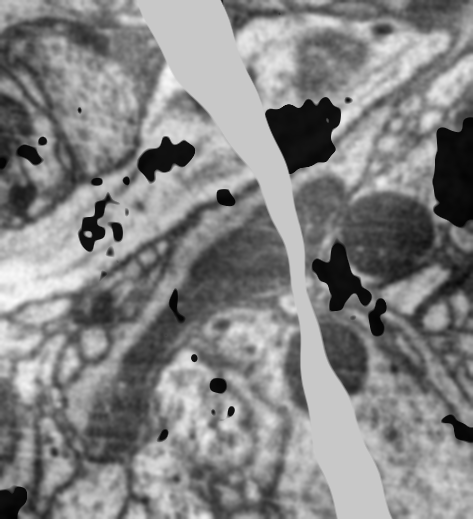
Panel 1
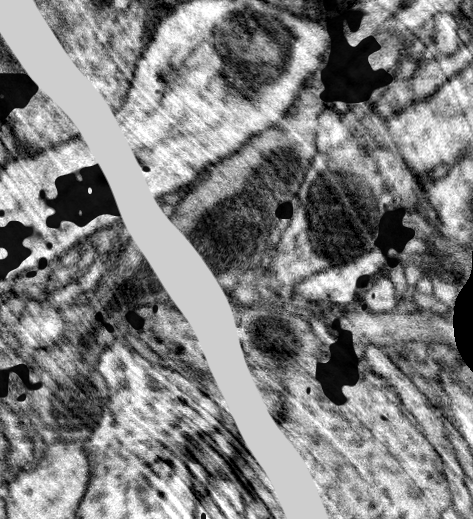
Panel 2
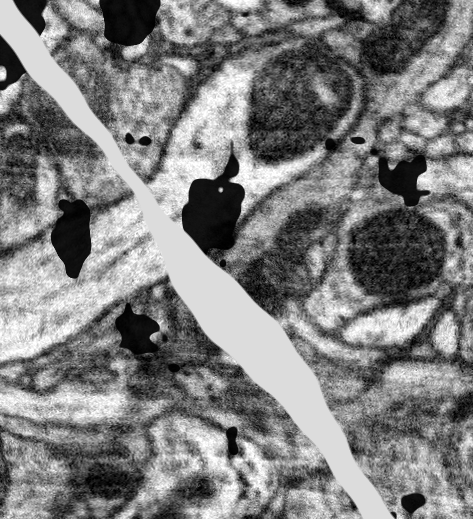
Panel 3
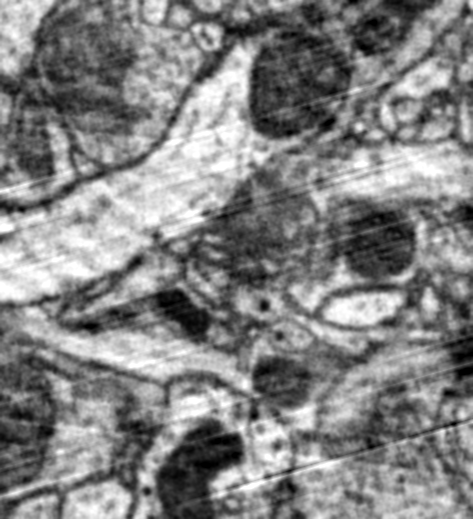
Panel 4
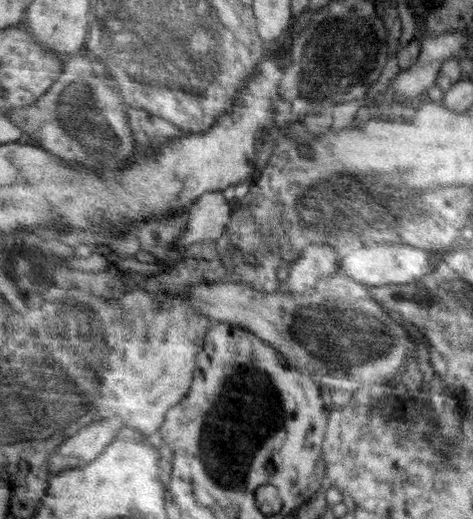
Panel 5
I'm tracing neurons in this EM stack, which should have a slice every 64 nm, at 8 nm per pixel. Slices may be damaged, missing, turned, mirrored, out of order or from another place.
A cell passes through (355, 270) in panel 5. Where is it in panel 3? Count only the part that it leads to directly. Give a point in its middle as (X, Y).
(397, 326)

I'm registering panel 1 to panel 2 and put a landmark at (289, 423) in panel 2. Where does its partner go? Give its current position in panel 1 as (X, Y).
(288, 472)

